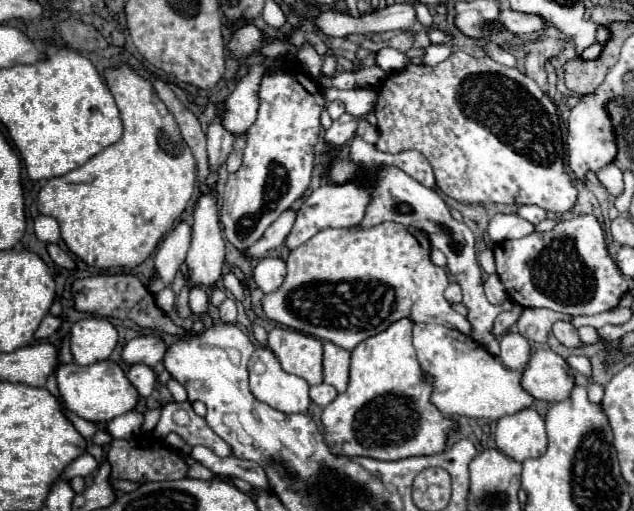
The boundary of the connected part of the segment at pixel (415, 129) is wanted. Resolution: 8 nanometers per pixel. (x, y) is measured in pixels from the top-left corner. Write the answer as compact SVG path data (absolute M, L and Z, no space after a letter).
M455 51L449 59L445 59L443 63L429 67L429 65L407 65L403 71L391 73L387 77L387 81L381 85L379 95L377 95L377 105L375 105L375 113L377 113L377 129L379 129L379 141L377 141L377 149L379 151L387 151L387 153L401 153L407 149L417 149L419 153L423 153L429 161L429 165L433 167L435 173L435 181L437 181L437 189L459 201L459 203L467 203L467 205L483 205L483 203L503 203L503 205L537 205L545 211L551 213L567 213L573 209L575 201L577 201L577 189L573 185L573 177L569 173L565 173L565 147L563 147L563 139L561 139L561 127L559 127L559 117L557 117L557 107L553 105L553 101L539 89L539 85L527 77L525 73L517 71L515 67L505 67L501 63L495 63L489 57L471 57L463 51Z

